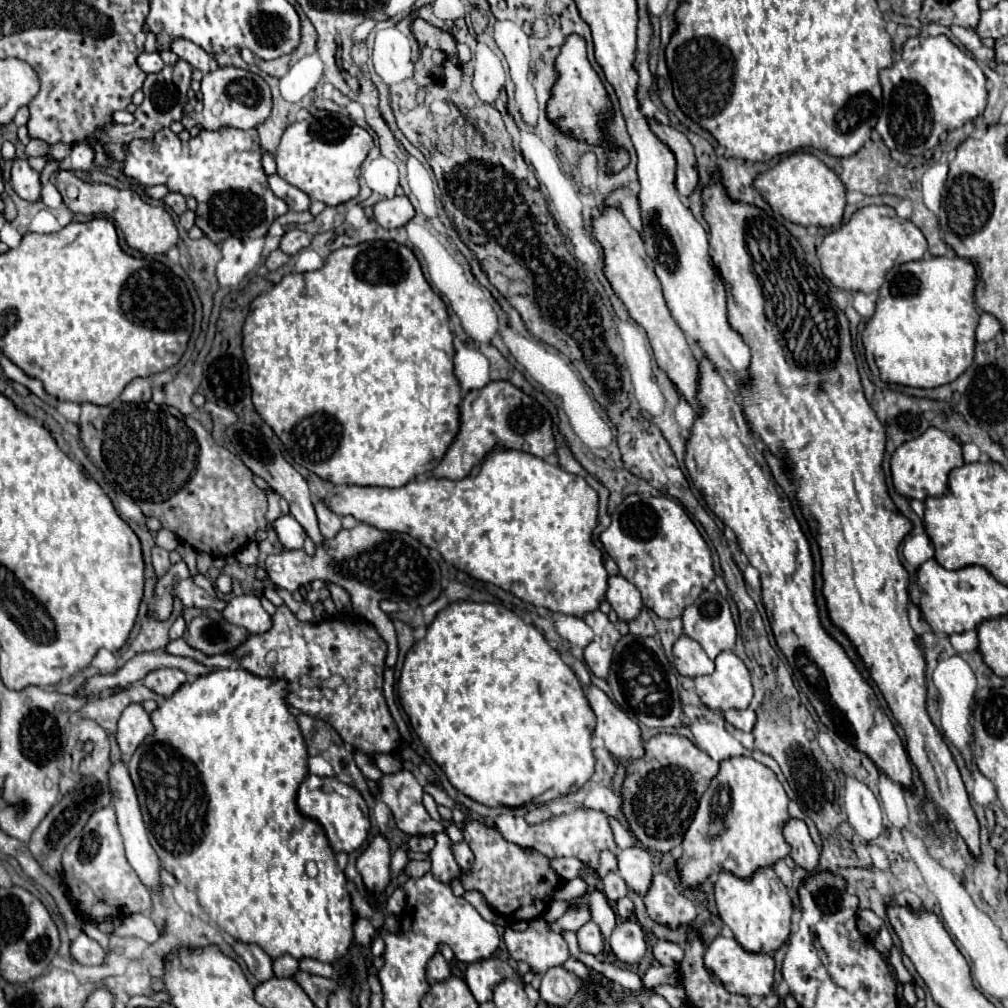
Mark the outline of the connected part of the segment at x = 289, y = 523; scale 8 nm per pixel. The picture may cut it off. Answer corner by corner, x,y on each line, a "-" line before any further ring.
281,516
275,520
275,532
279,542
287,548
287,550
301,550
303,542
305,542
305,530
303,526
293,518
293,516

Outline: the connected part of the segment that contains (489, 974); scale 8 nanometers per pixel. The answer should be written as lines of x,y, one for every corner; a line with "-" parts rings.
489,958
489,960
481,960
475,964
467,966
465,972
465,982
469,986
469,990
473,992
475,1000
487,1002
493,996
493,988
505,980
505,978
515,978
515,974
525,974
529,968
521,962
519,972
515,972
507,962
497,960
497,958

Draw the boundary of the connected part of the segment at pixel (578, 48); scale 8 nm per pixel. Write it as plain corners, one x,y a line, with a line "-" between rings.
571,34
561,46
555,66
559,72
559,80
553,88
553,98
549,100
549,106
547,106
549,118
557,120
561,130
571,130
579,140
585,140
589,144
599,144
601,142
599,120
611,114
611,104
601,84
601,78
597,76
597,72
591,68
587,60
585,40
577,34

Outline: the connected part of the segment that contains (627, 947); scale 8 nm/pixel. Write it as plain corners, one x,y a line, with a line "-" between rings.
635,918
621,920
617,928
613,930
609,944
615,952
615,956
627,964
639,962
645,954
645,936

